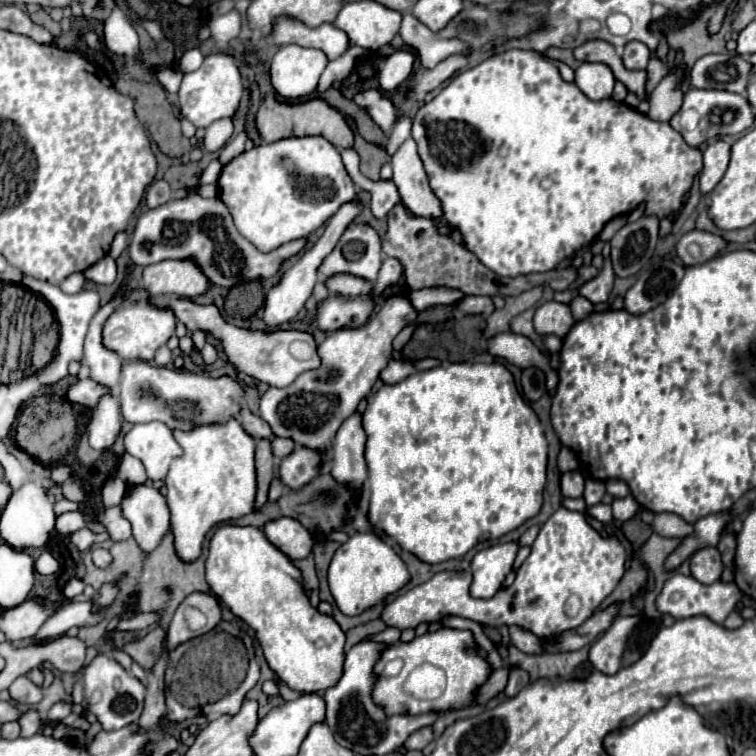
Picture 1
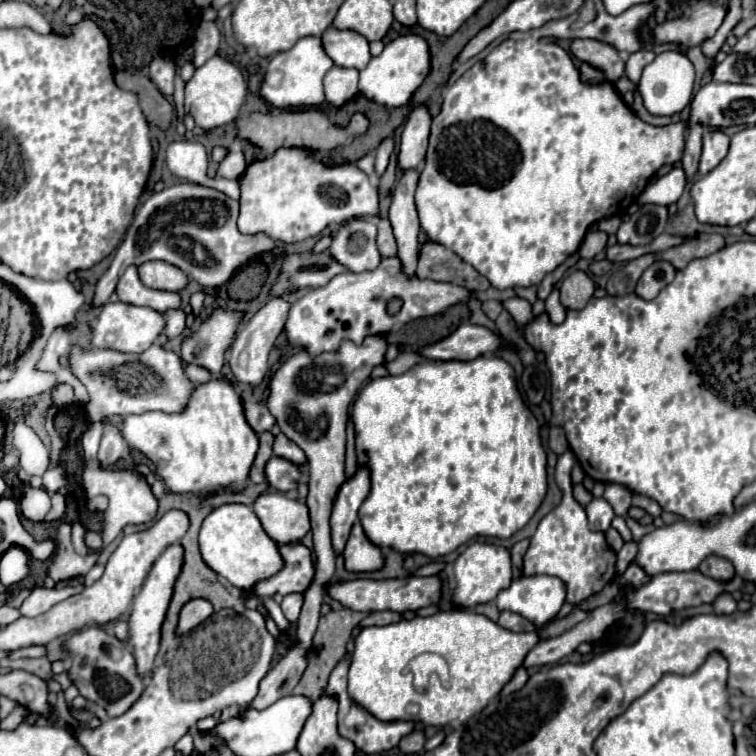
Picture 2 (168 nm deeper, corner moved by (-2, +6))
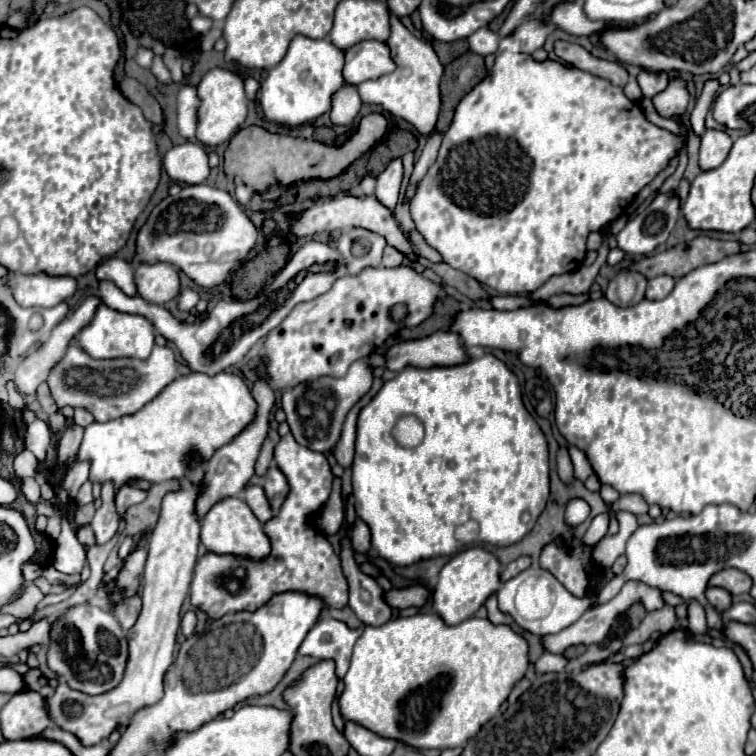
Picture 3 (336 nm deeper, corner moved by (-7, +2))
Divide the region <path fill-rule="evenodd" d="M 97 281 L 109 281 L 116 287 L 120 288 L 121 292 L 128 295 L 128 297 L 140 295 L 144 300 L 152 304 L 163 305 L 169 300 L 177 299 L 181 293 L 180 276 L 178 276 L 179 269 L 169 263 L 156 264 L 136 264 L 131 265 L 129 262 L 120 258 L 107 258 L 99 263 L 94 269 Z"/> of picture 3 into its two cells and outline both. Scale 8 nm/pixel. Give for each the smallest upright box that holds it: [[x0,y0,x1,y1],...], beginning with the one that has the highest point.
[[94,258,138,297],[136,263,181,305]]

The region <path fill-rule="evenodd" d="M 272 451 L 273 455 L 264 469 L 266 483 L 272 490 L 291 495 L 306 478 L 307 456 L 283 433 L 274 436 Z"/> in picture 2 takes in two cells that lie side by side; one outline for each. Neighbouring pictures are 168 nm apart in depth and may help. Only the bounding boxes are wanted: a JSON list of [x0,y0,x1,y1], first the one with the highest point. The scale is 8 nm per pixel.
[[272,433,308,470],[264,455,306,495]]

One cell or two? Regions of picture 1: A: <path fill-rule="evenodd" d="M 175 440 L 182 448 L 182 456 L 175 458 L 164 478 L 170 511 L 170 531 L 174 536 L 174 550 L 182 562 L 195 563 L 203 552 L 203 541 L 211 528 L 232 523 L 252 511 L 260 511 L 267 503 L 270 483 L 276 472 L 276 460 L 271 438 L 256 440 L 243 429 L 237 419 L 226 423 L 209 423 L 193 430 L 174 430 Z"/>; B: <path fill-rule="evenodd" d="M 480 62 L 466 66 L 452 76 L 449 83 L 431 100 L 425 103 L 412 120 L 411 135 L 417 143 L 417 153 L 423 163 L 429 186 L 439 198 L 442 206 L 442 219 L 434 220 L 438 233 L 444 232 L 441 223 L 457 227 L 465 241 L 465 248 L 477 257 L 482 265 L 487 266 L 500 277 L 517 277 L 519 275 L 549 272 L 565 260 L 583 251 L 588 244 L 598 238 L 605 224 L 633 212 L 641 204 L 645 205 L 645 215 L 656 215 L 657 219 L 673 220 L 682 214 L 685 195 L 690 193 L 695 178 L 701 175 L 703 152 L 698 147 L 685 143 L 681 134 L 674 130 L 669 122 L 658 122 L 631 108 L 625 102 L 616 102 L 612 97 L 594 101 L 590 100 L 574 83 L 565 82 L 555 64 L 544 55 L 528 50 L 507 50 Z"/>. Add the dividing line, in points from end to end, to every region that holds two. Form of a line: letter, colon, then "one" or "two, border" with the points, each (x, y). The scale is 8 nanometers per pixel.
A: two, border (256, 441), (253, 451), (256, 482), (254, 510)
B: one

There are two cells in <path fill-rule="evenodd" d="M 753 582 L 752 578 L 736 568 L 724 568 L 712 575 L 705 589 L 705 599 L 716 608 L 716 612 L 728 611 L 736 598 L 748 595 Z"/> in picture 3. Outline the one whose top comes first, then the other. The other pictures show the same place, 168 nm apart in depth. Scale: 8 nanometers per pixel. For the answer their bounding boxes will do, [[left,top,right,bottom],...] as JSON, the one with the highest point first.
[[707,568,753,599],[705,587,736,613]]

